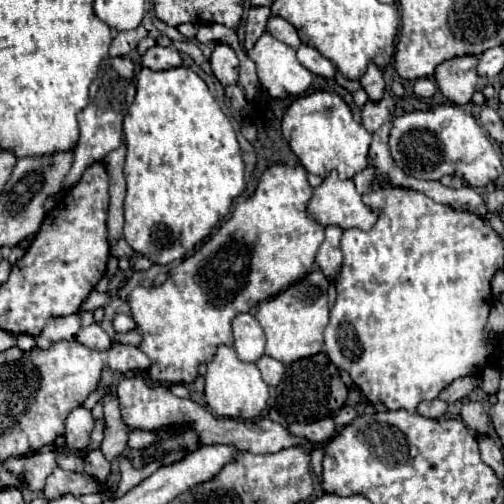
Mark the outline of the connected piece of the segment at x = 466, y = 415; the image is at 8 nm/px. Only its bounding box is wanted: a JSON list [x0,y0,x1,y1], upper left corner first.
[461,401,489,435]

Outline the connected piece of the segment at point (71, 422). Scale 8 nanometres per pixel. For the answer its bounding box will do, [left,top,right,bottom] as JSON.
[65,405,93,449]

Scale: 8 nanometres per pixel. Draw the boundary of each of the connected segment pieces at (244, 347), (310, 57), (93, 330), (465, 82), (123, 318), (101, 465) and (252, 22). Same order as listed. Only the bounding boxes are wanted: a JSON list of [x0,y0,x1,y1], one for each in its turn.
[[231,313,265,361],[297,45,335,79],[75,323,111,349],[435,57,479,105],[113,313,135,333],[85,449,111,481],[245,7,271,51]]

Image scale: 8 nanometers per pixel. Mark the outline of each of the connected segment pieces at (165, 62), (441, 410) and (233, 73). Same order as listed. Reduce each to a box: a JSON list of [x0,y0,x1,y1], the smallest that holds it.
[[141,45,181,71],[417,399,447,419],[211,43,239,85]]

